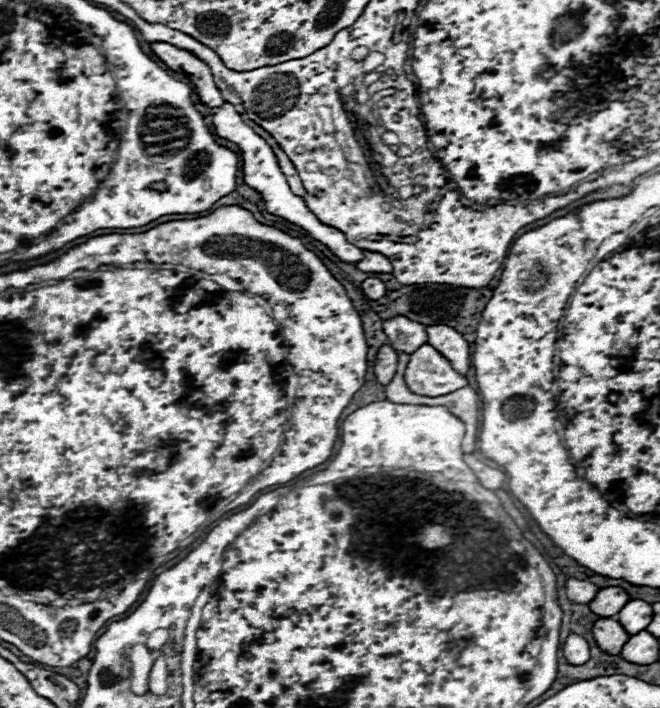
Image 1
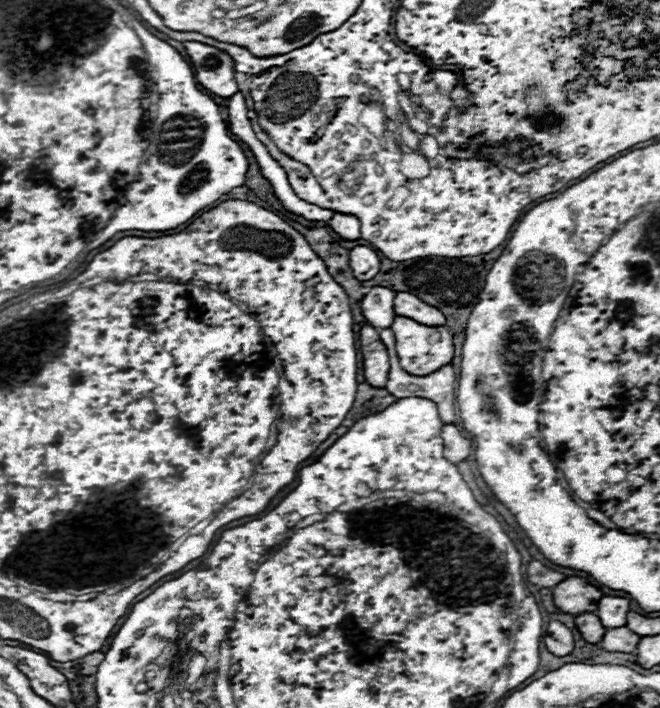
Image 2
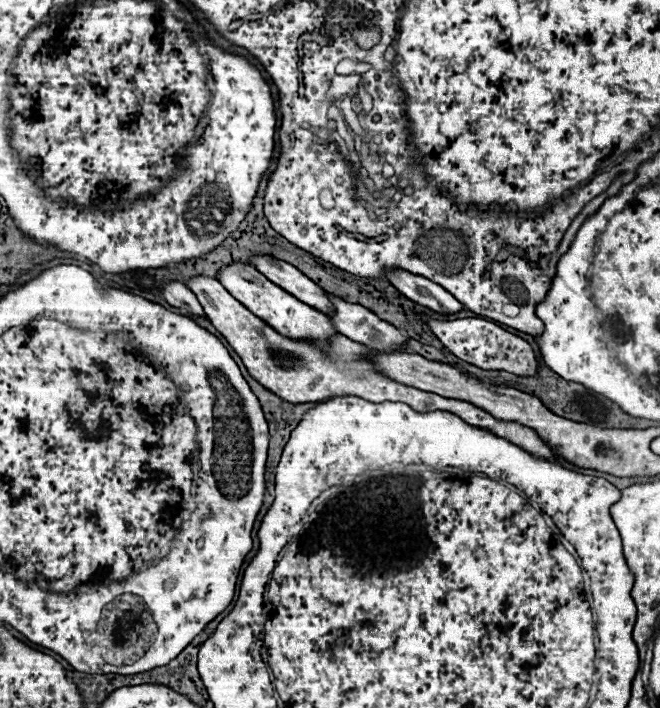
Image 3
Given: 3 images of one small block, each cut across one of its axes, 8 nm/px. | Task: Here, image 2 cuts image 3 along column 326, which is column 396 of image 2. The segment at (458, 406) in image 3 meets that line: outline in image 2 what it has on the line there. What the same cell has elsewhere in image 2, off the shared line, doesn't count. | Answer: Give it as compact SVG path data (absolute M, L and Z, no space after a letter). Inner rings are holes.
M390 328L380 330L380 340L386 344L386 350L390 356L390 374L388 374L386 390L396 398L420 396L420 398L434 400L438 404L442 422L456 424L456 404L454 404L456 374L454 374L454 368L446 366L430 376L410 376L398 364L394 332Z

